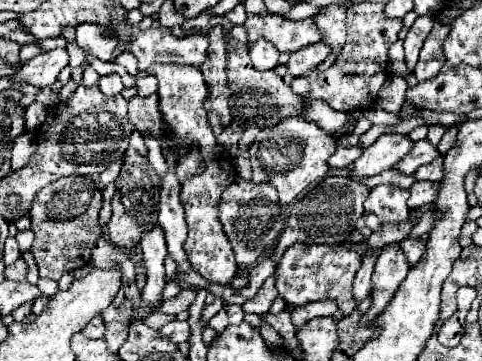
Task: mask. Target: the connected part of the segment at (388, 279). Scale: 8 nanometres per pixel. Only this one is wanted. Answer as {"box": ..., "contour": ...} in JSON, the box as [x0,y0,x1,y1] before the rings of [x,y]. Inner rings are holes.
{"box":[362,244,408,322],"contour":[[[400,244],[384,246],[378,256],[376,270],[372,276],[374,304],[362,320],[370,322],[370,320],[374,320],[376,314],[384,312],[386,304],[390,304],[390,300],[394,298],[394,292],[398,290],[398,286],[402,284],[406,274],[408,274],[408,264],[406,264],[406,256],[404,256]]]}

